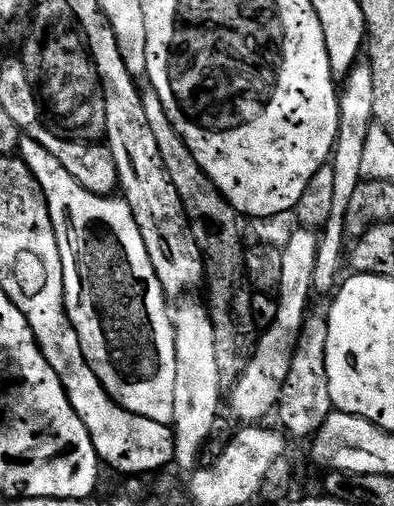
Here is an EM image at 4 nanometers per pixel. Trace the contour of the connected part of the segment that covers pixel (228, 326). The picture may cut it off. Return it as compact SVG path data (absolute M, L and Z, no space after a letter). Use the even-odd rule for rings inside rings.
M147 87L142 90L141 94L145 115L149 118L149 127L153 130L153 135L157 139L157 148L161 150L161 163L165 163L165 171L169 171L169 179L173 179L173 187L177 187L177 195L181 199L183 210L187 216L187 224L191 227L191 234L197 243L197 247L203 253L205 290L207 289L205 304L211 315L213 335L217 339L219 387L220 390L227 391L230 390L231 386L239 382L239 376L245 371L245 367L250 361L251 354L257 344L257 328L254 323L253 307L251 306L253 289L247 279L245 244L243 245L243 239L239 235L241 217L221 195L219 188L211 182L209 175L205 175L205 171L197 163L197 159L193 159L193 151L189 151L189 147L185 143L185 139L181 139L177 127L173 127L173 123L165 115L165 109L157 95L157 91Z

